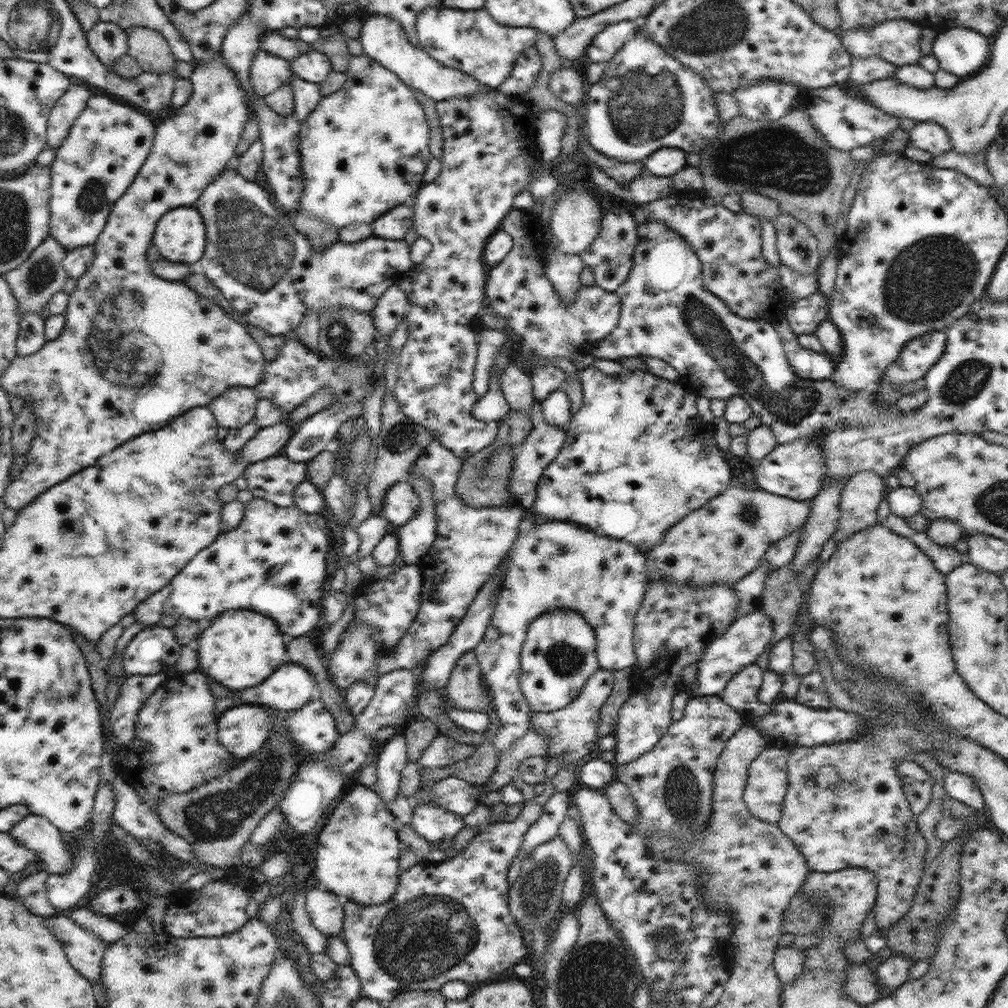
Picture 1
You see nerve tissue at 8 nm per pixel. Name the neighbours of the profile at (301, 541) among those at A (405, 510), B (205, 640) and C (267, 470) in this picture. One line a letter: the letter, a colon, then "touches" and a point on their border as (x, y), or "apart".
A: apart
B: touches (256, 612)
C: touches (273, 502)

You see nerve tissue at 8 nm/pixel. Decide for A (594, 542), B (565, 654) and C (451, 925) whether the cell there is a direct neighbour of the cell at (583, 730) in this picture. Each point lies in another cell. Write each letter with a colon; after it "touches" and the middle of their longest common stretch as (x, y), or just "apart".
A: touches (530, 719)
B: touches (574, 698)
C: touches (554, 755)

